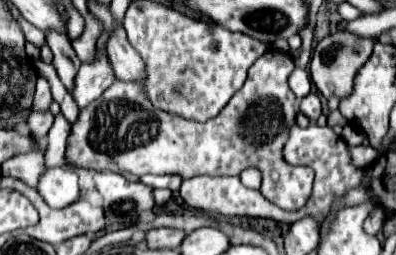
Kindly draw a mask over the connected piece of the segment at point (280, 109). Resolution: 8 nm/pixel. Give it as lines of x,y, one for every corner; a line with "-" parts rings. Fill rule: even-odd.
267,50
261,58
255,60
255,64
249,68
247,80
239,94
233,94
229,104
207,122
195,122
185,120
177,114
169,114
163,110
157,110
151,100
147,98
145,90
139,84
133,82
121,82
117,80
113,86
105,90
103,96
99,96
95,102
85,106
79,112
77,122
73,124
73,130
67,140
67,152
65,158
71,168
85,168
95,172
117,172
117,174
181,174
183,178
191,176
239,176
241,170
249,166
257,166
263,174
261,194
273,202
275,206
293,212
307,204
311,196
313,186
313,170
305,166
289,166
281,158
281,150
289,138
291,126
295,126
295,94
291,92
287,78
293,72
295,64
291,54
279,52
279,50

